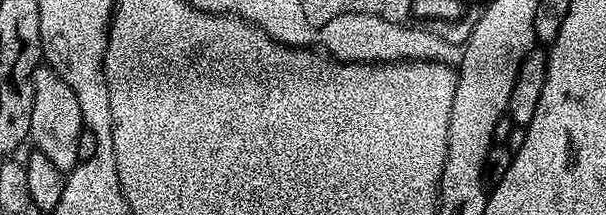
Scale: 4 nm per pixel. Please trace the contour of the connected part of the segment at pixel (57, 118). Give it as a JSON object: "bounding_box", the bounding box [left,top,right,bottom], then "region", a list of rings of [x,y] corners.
{"bounding_box":[29,62,83,174],"region":[[[43,62],[35,69],[33,74],[33,110],[31,111],[31,134],[29,137],[34,151],[45,154],[57,170],[64,174],[72,172],[80,162],[77,154],[77,142],[81,142],[83,133],[83,119],[81,118],[81,105],[77,103],[77,94],[73,94],[73,86],[57,74],[51,65]]]}

